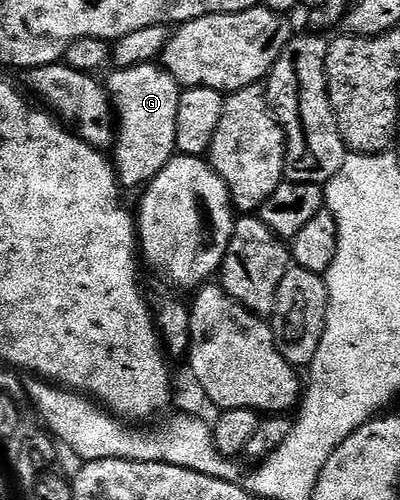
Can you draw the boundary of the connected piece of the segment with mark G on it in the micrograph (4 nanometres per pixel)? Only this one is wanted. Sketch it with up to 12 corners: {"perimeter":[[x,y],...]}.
{"perimeter":[[152,62],[113,69],[121,187],[177,153],[182,87]]}

